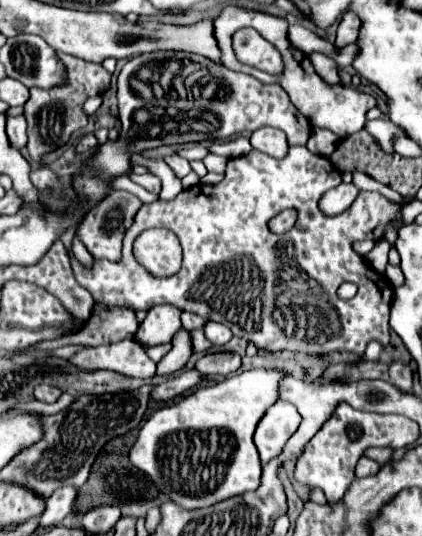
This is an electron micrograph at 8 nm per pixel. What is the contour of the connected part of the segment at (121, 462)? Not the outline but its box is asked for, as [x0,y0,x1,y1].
[76,433,158,515]

